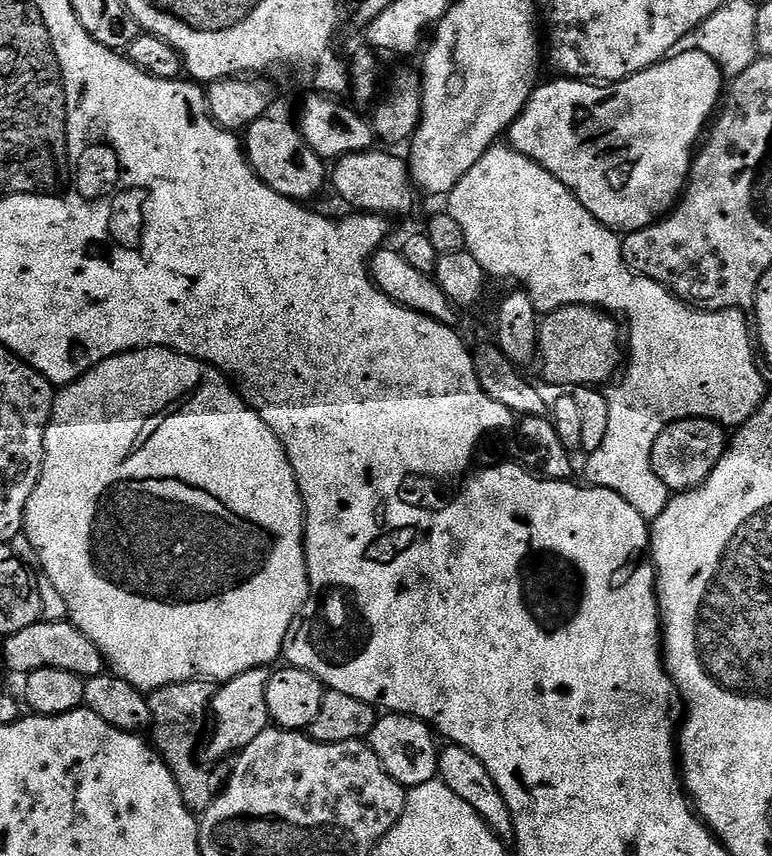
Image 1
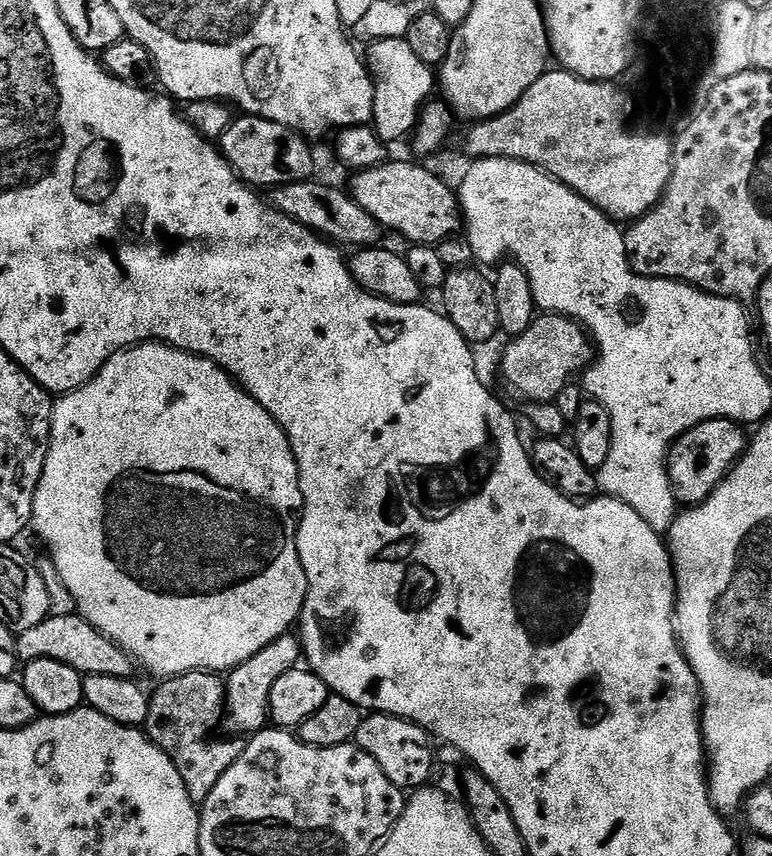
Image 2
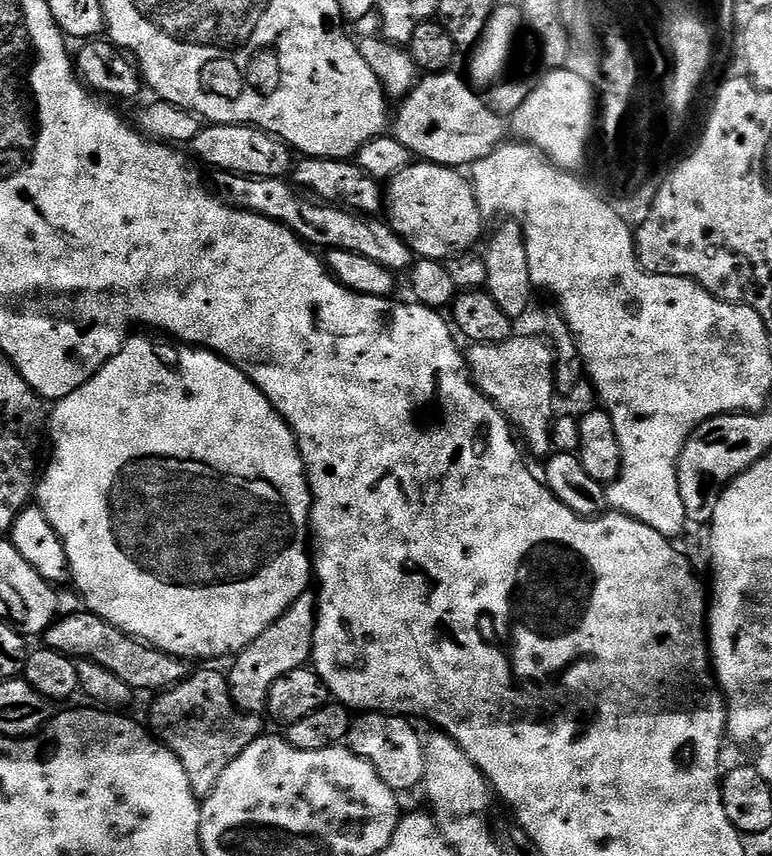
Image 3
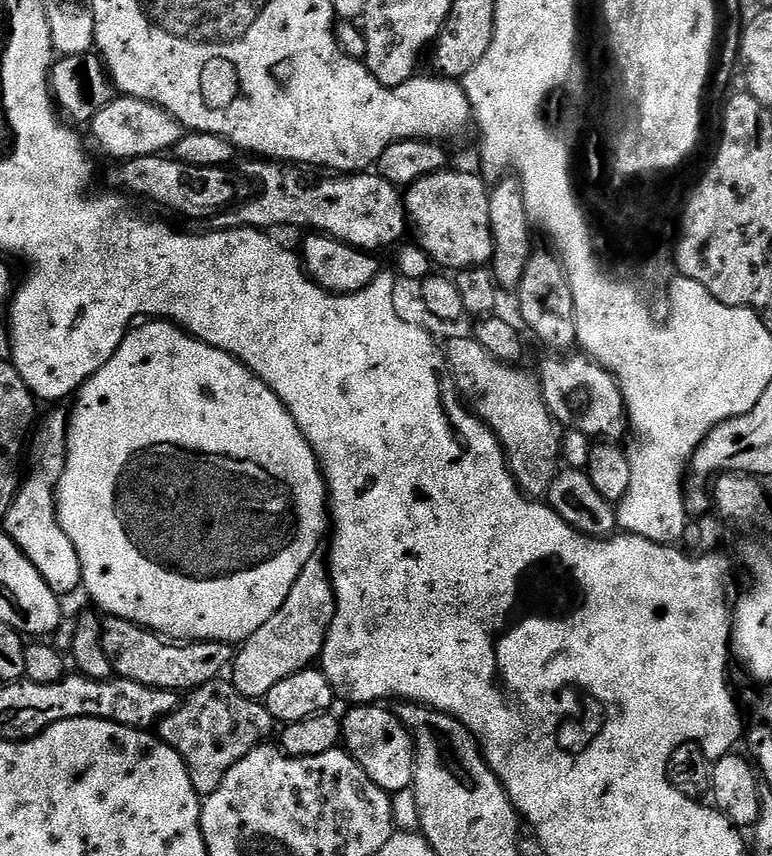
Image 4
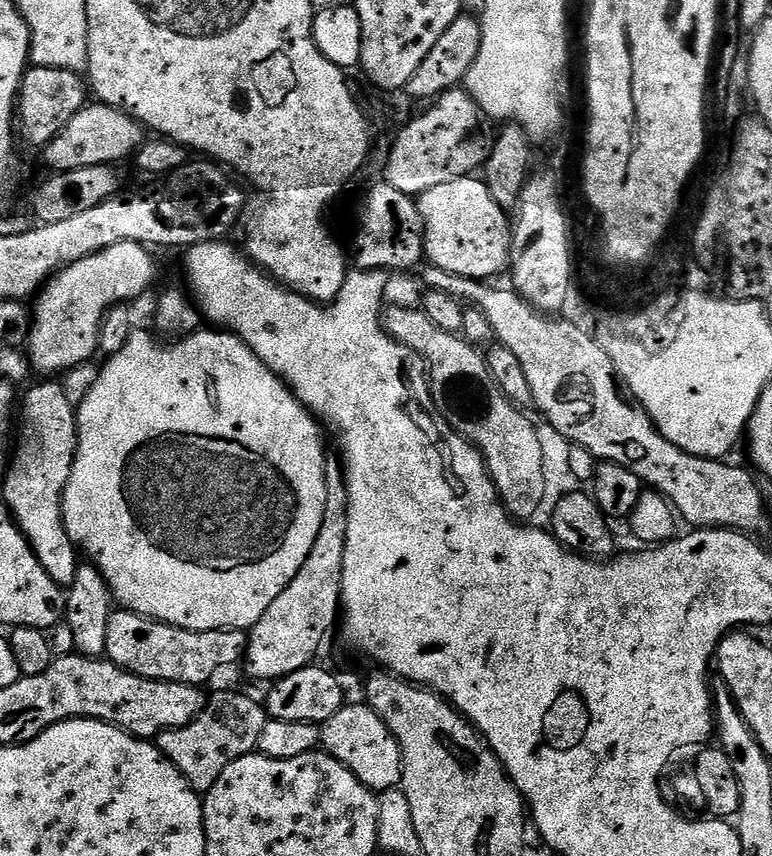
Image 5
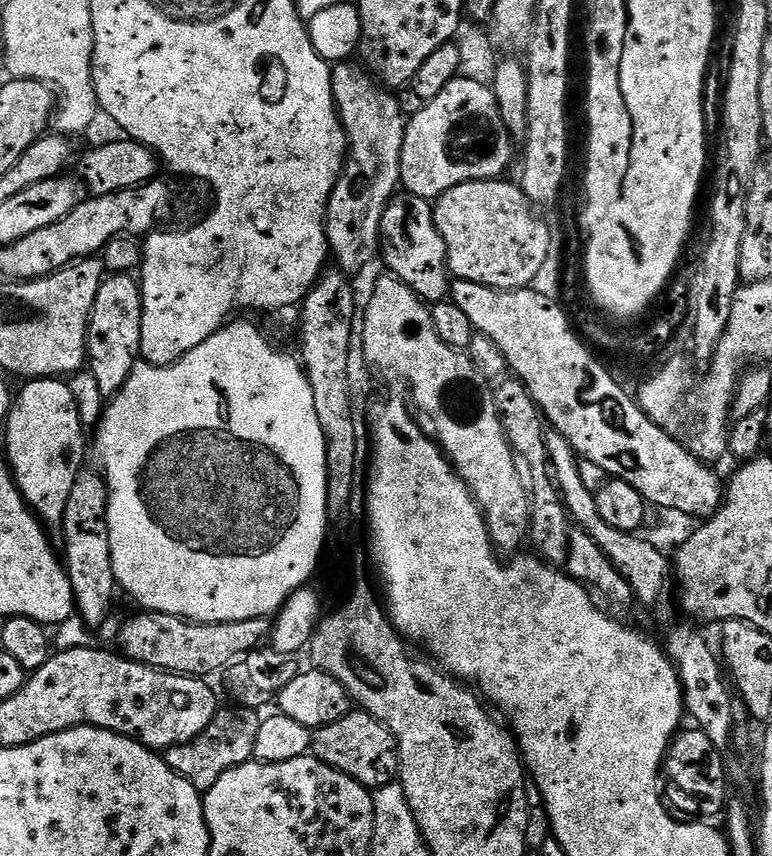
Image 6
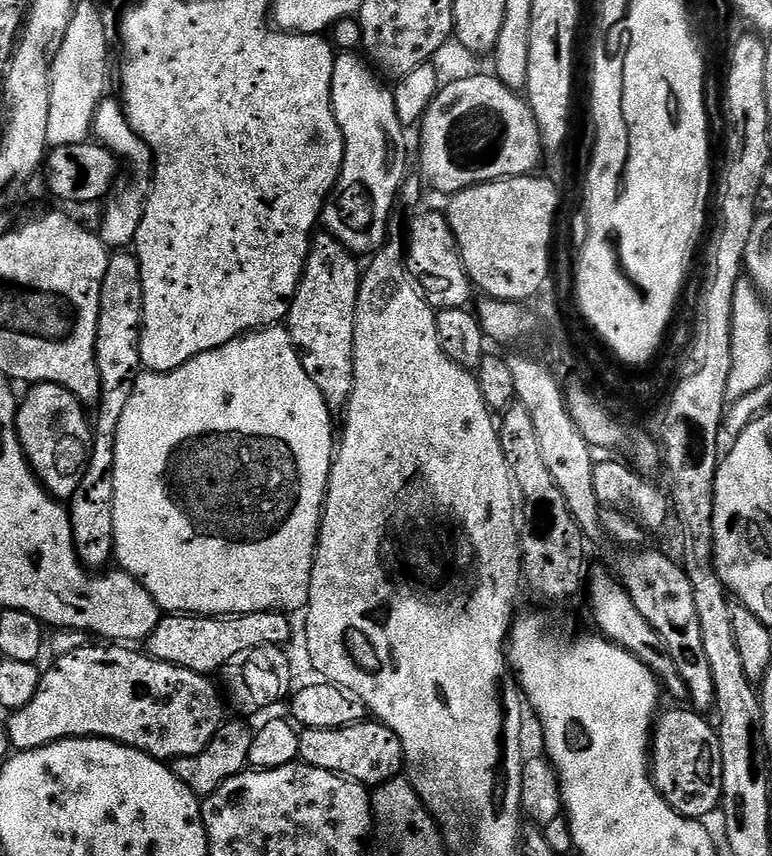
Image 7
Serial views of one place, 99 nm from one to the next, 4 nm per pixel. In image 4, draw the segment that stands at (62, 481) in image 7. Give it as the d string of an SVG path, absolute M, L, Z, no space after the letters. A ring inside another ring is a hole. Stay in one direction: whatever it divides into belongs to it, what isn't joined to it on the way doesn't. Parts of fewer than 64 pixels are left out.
M67 411L52 412L45 418L44 425L42 420L35 429L30 440L30 460L32 456L36 465L29 476L27 473L21 479L14 502L2 517L3 532L20 547L34 570L42 574L46 586L50 586L50 590L54 590L61 598L67 598L84 583L78 550L74 550L74 542L66 538L66 530L62 530L60 519L56 517L56 486L64 472L64 455L68 453L68 418Z

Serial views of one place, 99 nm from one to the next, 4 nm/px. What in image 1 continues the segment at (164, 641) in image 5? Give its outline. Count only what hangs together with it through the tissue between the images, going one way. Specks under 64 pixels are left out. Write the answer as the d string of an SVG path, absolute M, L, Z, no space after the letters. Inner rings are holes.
M43 618L36 623L26 626L26 630L18 630L5 635L4 640L4 664L12 672L27 674L34 670L49 668L50 670L70 670L75 676L90 677L101 675L105 671L104 656L68 620L45 620Z

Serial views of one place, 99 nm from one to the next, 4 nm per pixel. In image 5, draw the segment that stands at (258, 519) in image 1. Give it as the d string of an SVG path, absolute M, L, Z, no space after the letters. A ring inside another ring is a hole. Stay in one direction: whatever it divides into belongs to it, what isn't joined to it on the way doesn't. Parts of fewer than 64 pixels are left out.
M134 330L122 350L115 352L113 356L107 357L103 362L104 369L96 376L96 381L92 384L92 389L84 396L84 401L79 401L78 411L76 413L76 461L70 470L70 482L64 491L64 525L66 534L70 534L72 543L77 545L81 553L84 552L89 561L96 565L96 568L104 575L108 583L108 589L112 592L112 599L123 611L137 612L143 616L149 616L152 620L160 620L163 624L169 624L175 628L185 628L186 630L226 630L227 628L242 628L250 630L270 610L270 602L294 582L298 570L302 570L302 562L306 562L306 557L310 555L310 550L314 546L314 538L318 538L318 526L322 526L322 514L326 506L326 478L324 477L324 444L320 441L320 428L317 417L313 416L303 404L300 403L288 385L283 380L279 380L274 373L269 370L261 360L253 354L250 346L246 346L239 336L227 330L208 330L204 332L197 330L175 342L164 342L168 344L159 344L155 340L157 337L151 331L140 332Z

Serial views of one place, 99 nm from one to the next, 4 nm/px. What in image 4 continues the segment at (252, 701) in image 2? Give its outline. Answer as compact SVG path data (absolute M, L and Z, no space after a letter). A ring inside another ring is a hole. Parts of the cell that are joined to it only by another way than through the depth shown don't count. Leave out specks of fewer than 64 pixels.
M317 554L310 558L310 562L306 562L306 566L302 566L302 574L298 574L294 586L290 586L290 594L286 594L286 602L282 602L278 612L239 645L230 665L230 683L246 698L260 700L268 695L270 689L278 686L282 678L290 678L290 674L315 665L324 650L324 640L328 637L328 627L332 625L335 613L336 595L328 574L328 562L323 555Z

